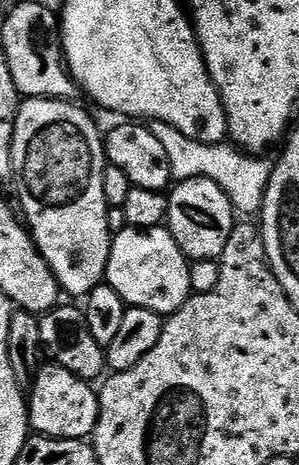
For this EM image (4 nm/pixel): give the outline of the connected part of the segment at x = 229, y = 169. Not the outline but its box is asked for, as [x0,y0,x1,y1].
[149,122,272,217]

